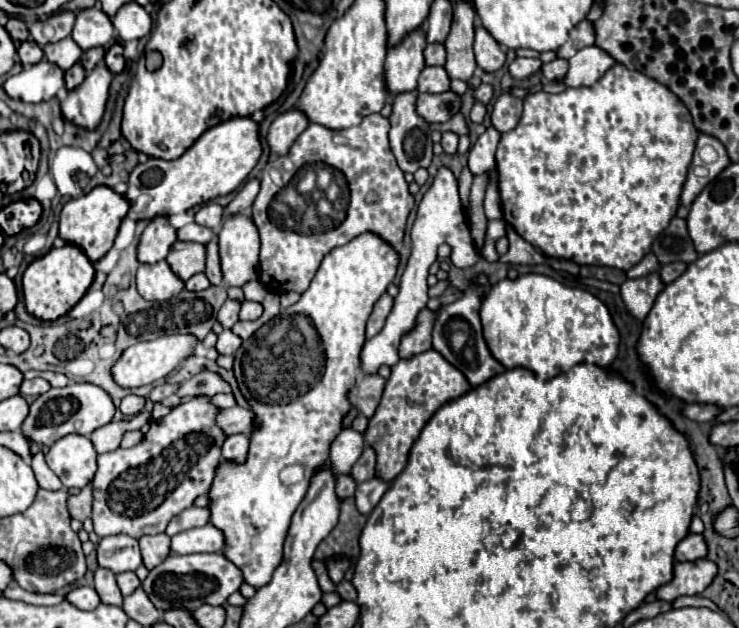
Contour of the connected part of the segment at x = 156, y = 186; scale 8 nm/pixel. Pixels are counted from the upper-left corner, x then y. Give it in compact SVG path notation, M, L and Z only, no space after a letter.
M231 117L227 121L221 121L221 123L213 125L211 129L207 129L193 143L193 147L189 147L179 159L165 161L165 159L153 159L151 157L147 163L139 163L131 171L129 189L125 193L127 201L131 203L127 217L131 217L133 221L139 221L139 219L151 219L151 217L161 215L161 213L175 215L175 213L183 213L195 205L203 205L215 197L229 195L245 181L245 177L257 165L261 153L263 153L263 147L261 147L261 139L259 139L259 125L251 117Z

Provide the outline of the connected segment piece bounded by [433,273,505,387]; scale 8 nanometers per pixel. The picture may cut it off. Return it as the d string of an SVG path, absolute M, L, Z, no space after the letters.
M479 273L469 281L469 287L463 291L463 295L449 303L443 305L437 313L435 325L433 325L433 349L437 349L451 365L455 365L471 383L471 387L483 385L485 381L489 381L491 377L499 375L505 371L505 367L491 355L483 333L481 333L481 319L479 319L479 309L481 309L481 301L487 295L487 275Z

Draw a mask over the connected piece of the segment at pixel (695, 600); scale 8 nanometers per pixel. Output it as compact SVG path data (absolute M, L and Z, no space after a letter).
M693 595L693 597L679 597L671 603L673 607L707 607L711 611L721 611L713 601L705 599L705 597L699 597L699 595Z

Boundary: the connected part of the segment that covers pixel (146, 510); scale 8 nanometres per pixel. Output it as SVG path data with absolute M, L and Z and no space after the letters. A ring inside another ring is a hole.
M193 397L187 403L181 403L177 407L173 407L173 411L157 421L151 421L151 429L147 431L147 435L143 437L143 441L131 449L115 449L109 453L99 455L99 469L95 473L93 479L93 525L95 525L95 533L99 537L107 537L107 535L131 535L131 537L143 537L143 535L155 535L155 533L165 533L167 523L181 513L183 509L191 507L193 501L199 495L209 493L217 467L221 463L221 447L227 439L227 433L217 425L217 415L219 415L219 407L209 399L209 397ZM171 447L171 459L167 459L167 471L169 475L165 475L165 469L159 471L159 467L153 463L159 455L163 455L163 451L169 451Z

